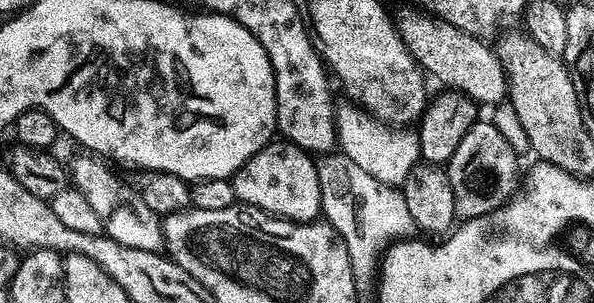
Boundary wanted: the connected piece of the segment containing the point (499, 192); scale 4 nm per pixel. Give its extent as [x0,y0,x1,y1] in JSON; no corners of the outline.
[446,120,520,221]

